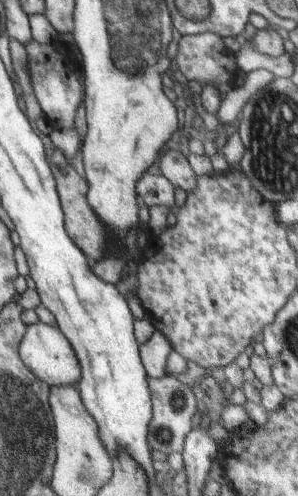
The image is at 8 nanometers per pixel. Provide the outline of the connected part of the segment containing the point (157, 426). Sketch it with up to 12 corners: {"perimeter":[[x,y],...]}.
{"perimeter":[[171,374],[149,378],[148,444],[180,453],[196,411]]}

